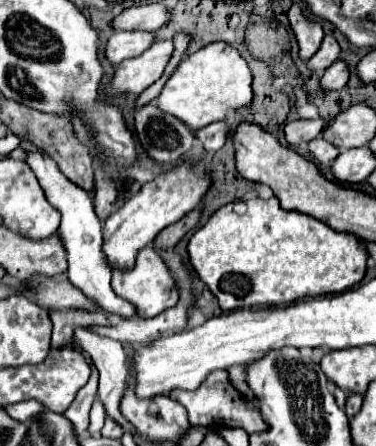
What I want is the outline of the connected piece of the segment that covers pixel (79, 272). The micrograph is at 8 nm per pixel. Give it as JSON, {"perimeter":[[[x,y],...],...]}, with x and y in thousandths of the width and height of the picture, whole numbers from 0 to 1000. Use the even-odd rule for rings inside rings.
{"perimeter":[[[56,307],[56,334],[66,339],[66,365],[82,374],[82,383],[93,383],[93,397],[104,401],[104,415],[114,419],[125,451],[162,478],[162,504],[152,513],[152,527],[168,545],[168,558],[178,563],[178,621],[189,626],[189,635],[210,643],[231,666],[258,675],[285,702],[311,706],[322,715],[359,711],[359,688],[338,679],[332,670],[311,666],[295,648],[295,603],[279,590],[274,563],[269,563],[269,549],[274,549],[269,500],[247,473],[247,451],[231,437],[231,428],[189,410],[157,383],[152,365],[109,330],[93,330],[82,316]]]}

